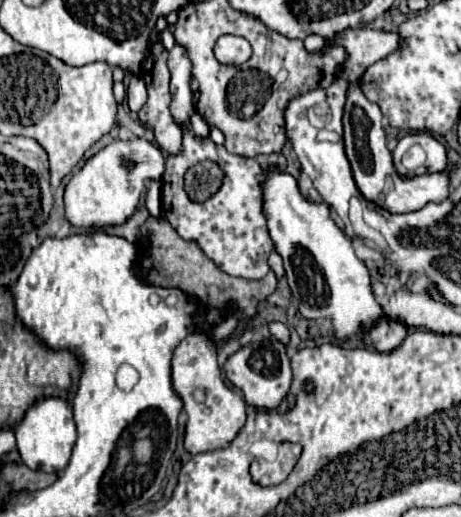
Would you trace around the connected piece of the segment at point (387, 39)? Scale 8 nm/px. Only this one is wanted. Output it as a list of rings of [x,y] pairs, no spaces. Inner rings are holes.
[[[345,29],[335,37],[327,39],[327,45],[339,45],[345,49],[345,61],[339,69],[339,77],[345,77],[349,83],[357,83],[363,71],[377,63],[379,59],[387,57],[395,51],[399,43],[397,33],[385,33],[375,29]]]

